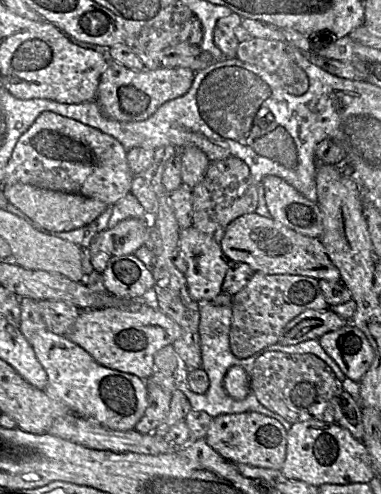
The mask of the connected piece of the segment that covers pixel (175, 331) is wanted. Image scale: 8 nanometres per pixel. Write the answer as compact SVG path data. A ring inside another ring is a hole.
M141 300L126 307L81 311L65 336L86 350L100 365L147 380L156 370L156 352L180 337L180 327L157 307L144 304Z

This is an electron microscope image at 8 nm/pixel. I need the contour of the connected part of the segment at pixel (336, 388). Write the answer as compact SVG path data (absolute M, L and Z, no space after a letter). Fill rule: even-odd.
M264 352L255 360L249 382L250 392L257 400L290 424L308 420L335 422L331 399L343 391L342 381L313 354Z

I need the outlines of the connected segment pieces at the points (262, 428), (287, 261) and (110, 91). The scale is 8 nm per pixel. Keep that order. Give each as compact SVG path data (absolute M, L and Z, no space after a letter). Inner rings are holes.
M257 412L219 415L212 419L203 438L224 459L233 464L281 470L287 448L287 431L274 418Z
M256 212L233 220L226 228L220 247L228 260L247 263L256 272L341 281L340 271L332 262L320 238L303 235Z
M108 60L101 75L95 101L103 114L120 122L143 121L152 116L164 103L185 95L194 80L196 72L188 68L165 68L141 71L129 69L122 64Z

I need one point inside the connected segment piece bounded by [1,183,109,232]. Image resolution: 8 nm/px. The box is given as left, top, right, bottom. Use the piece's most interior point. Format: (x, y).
(56, 211)

